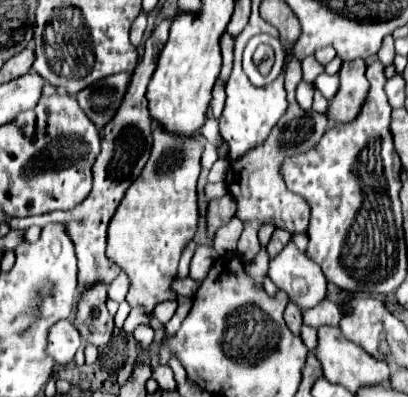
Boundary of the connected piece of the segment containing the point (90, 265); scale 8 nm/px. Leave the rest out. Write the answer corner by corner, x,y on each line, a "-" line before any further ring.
162,20
154,32
150,34
150,38
146,40
146,52
142,58
142,64
136,66
132,80
130,80
130,88
124,96
122,106
118,108
116,116
102,128
100,136
102,136
102,150
98,160
94,162
94,184
92,184
92,192
90,196
86,196
86,200
82,204
78,204
76,208
68,210
68,212
50,212
46,216
34,216
34,218
24,218
22,226
46,226
50,222
56,224
64,224
70,238
74,240
74,248
76,248
76,258
78,258
78,294
82,290
86,290
90,284
94,282
110,282
114,280
114,276
120,274
120,268
106,258
104,250
106,250
106,228
110,218
114,216
124,192
130,188
132,180
136,180
142,172
142,168
146,166
146,160
150,156
150,142
152,142
152,120
148,116
148,108
146,108
146,84
150,82
150,76
154,74
158,56
168,40
168,32
170,32
170,24
172,20

